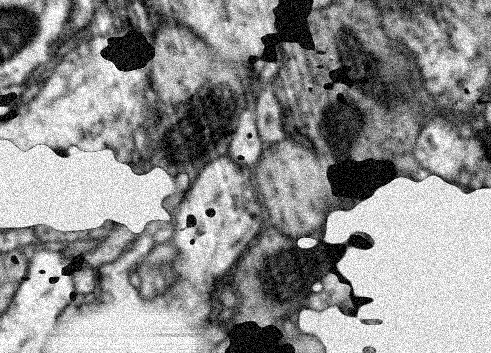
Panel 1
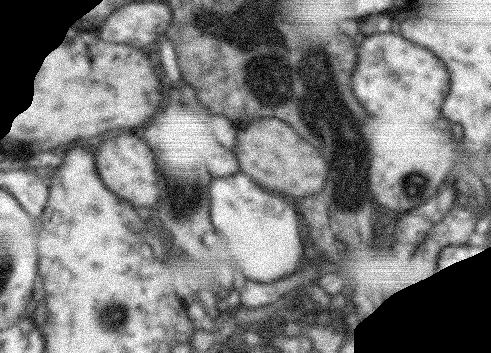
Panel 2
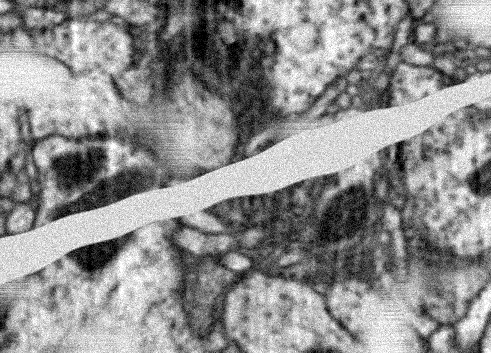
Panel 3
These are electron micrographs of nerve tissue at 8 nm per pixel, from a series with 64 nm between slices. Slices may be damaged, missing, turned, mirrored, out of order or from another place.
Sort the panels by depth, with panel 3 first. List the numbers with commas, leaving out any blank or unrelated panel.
3, 1, 2

